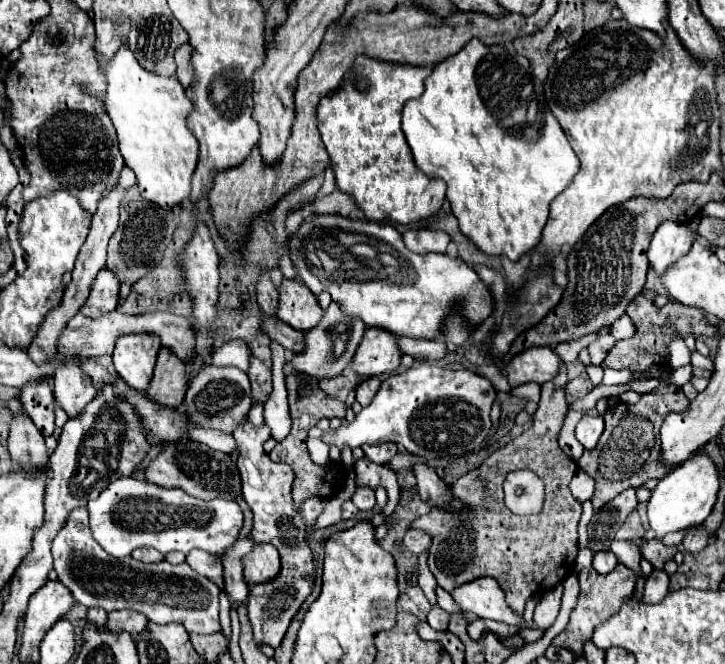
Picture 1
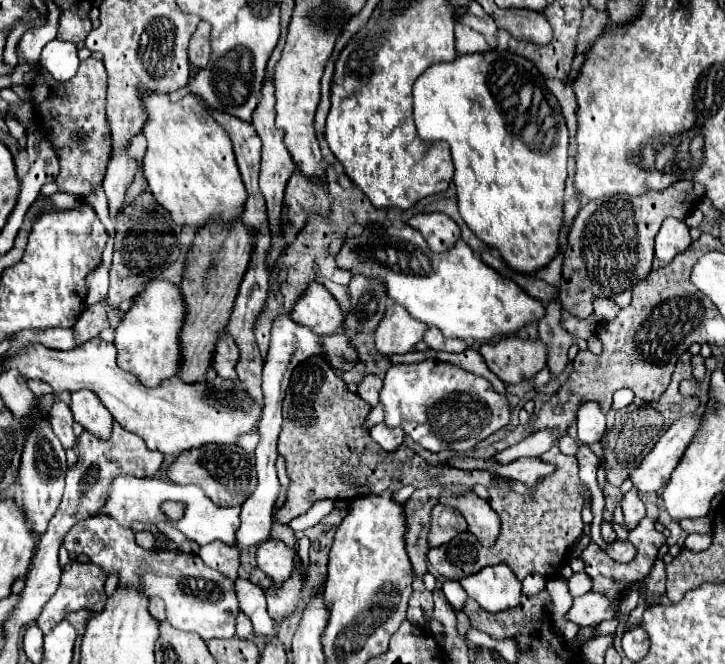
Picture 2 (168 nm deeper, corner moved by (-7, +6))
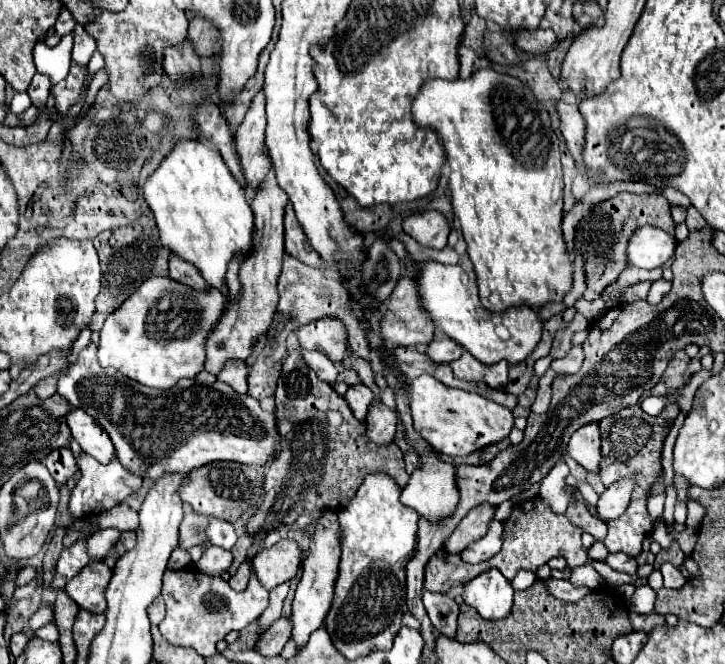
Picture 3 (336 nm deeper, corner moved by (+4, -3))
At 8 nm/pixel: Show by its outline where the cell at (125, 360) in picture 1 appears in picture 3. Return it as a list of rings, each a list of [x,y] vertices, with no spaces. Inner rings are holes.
[[[151,277],[147,279],[131,297],[123,301],[119,309],[115,309],[105,325],[101,327],[99,341],[99,365],[113,367],[129,379],[135,379],[147,387],[169,389],[183,377],[195,377],[203,371],[205,363],[205,341],[213,325],[223,315],[225,297],[217,289],[209,291],[189,291],[189,287],[181,287],[181,283],[171,281],[169,277]]]

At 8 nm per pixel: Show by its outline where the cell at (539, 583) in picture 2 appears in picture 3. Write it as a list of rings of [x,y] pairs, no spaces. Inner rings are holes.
[[[519,571],[519,575],[511,581],[511,585],[513,585],[515,589],[527,589],[527,587],[533,585],[535,579],[537,579],[535,573],[531,573],[531,571]]]

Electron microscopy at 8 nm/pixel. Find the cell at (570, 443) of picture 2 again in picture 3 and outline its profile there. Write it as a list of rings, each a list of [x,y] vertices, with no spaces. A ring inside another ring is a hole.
[[[559,461],[551,471],[549,475],[541,481],[541,491],[539,495],[547,501],[547,503],[553,503],[553,509],[555,511],[565,511],[569,499],[567,495],[563,493],[563,487],[565,487],[565,477],[569,475],[569,467],[565,461]]]

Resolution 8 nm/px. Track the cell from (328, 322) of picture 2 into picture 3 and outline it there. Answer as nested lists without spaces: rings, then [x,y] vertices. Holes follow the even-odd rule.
[[[323,317],[317,321],[311,321],[295,331],[301,347],[305,349],[317,349],[329,355],[335,363],[347,359],[347,333],[345,327],[339,319],[333,317]]]

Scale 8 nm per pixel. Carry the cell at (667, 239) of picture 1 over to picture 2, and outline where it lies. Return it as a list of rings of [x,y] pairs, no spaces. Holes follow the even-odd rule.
[[[666,218],[654,240],[654,256],[662,262],[672,262],[676,254],[684,252],[690,246],[690,242],[692,238],[688,226],[682,220]]]

